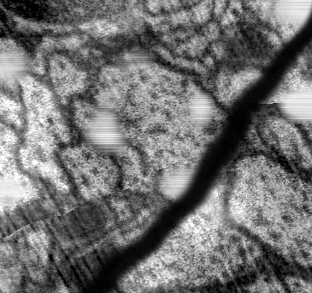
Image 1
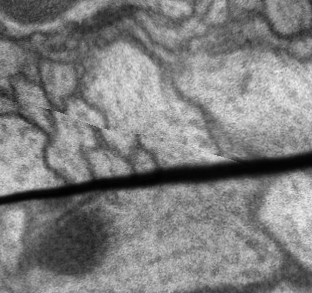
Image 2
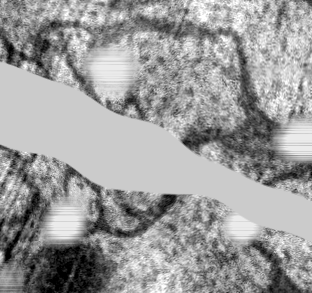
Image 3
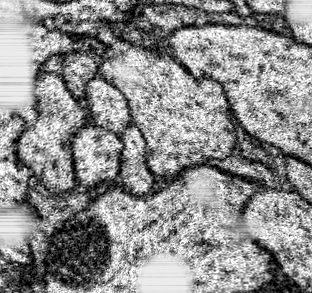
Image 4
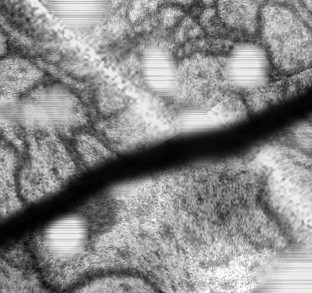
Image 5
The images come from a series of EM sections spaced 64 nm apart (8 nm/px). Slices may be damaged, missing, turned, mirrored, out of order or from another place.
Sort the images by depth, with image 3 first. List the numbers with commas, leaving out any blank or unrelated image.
3, 4, 5, 2, 1

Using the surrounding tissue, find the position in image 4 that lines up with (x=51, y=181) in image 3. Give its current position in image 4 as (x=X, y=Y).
(x=50, y=151)

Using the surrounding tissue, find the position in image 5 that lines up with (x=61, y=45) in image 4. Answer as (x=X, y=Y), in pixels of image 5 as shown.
(x=50, y=81)

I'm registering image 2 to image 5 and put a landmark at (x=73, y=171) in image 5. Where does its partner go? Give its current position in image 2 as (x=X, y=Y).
(x=94, y=146)

